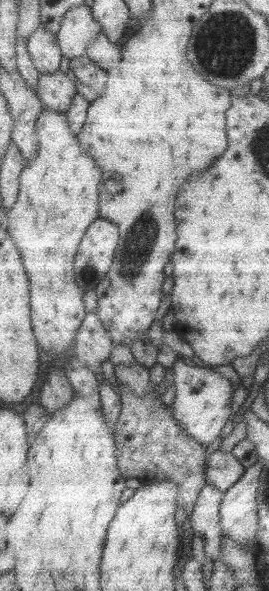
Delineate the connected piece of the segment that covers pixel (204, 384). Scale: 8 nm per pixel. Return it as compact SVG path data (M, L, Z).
M178 357L174 360L171 369L174 401L170 406L170 414L186 435L206 448L212 440L216 439L224 423L233 416L230 408L232 385L228 379L206 368L206 365L204 367L186 365Z

